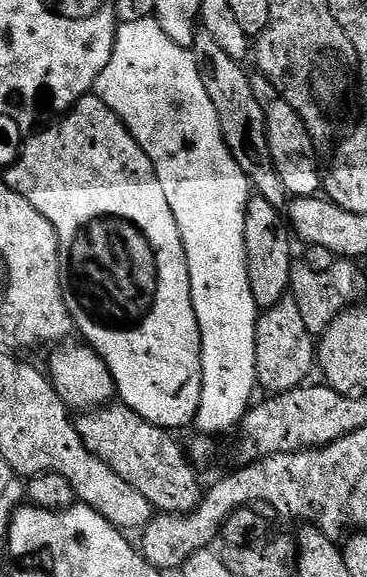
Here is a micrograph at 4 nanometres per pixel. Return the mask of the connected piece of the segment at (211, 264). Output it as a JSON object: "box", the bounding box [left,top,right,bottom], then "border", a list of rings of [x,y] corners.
{"box":[94,16,260,435],"border":[[[154,16],[136,21],[124,21],[116,28],[113,55],[95,80],[94,96],[100,97],[125,123],[125,127],[137,139],[141,151],[149,155],[157,179],[165,191],[169,207],[173,207],[173,219],[181,231],[181,239],[187,256],[191,276],[193,311],[197,311],[197,323],[201,331],[201,407],[193,422],[194,428],[203,435],[220,435],[236,428],[253,404],[251,396],[257,393],[257,347],[255,328],[260,309],[255,306],[253,291],[249,287],[249,271],[245,259],[245,211],[253,196],[251,183],[237,167],[237,159],[229,151],[221,135],[221,123],[201,83],[201,71],[197,71],[194,52],[169,39]]]}

